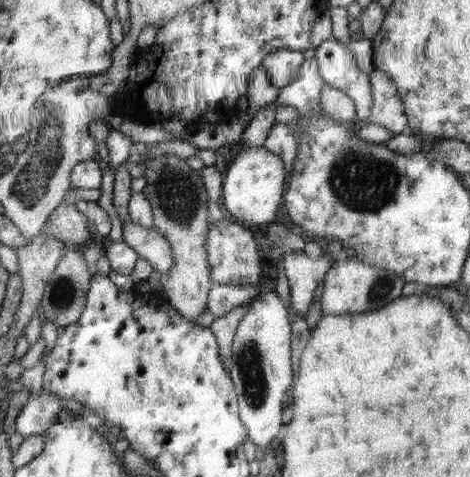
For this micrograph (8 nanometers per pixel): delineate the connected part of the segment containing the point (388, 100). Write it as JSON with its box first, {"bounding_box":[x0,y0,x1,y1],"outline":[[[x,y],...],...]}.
{"bounding_box":[369,69,410,136],"outline":[[[373,69],[370,81],[374,91],[374,105],[369,123],[386,127],[394,136],[410,133],[410,119],[406,115],[406,105],[399,87],[385,71]]]}

